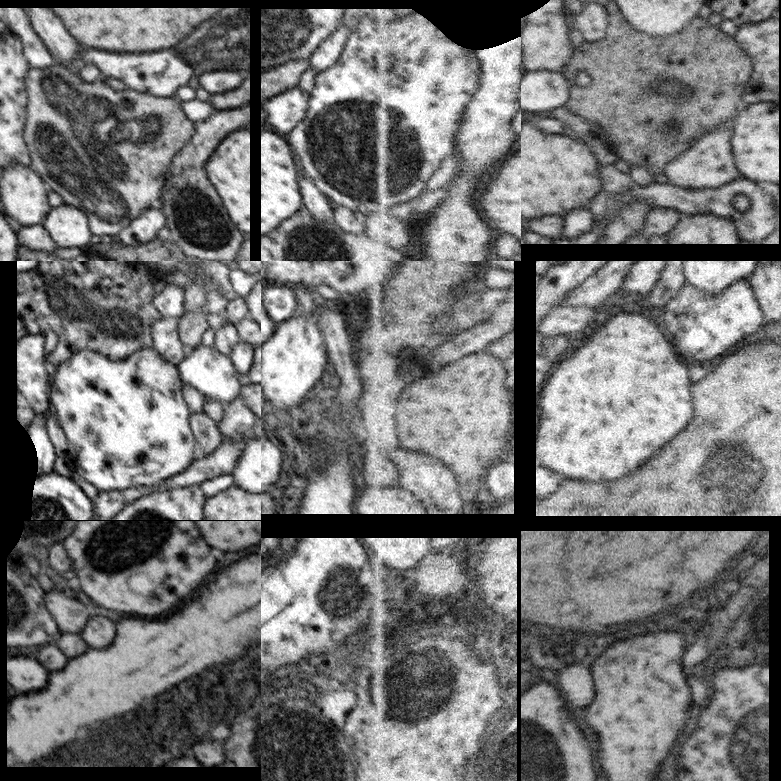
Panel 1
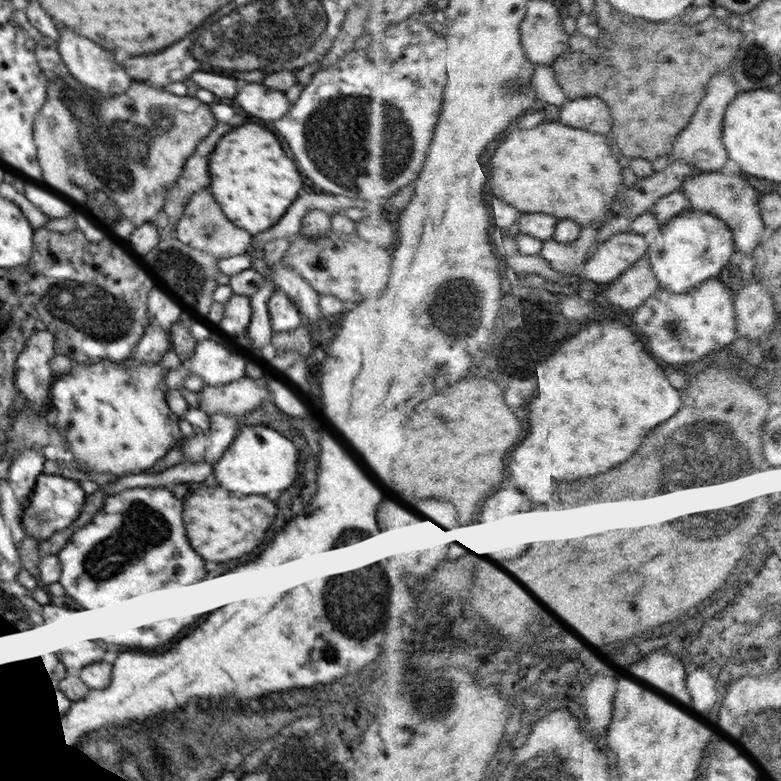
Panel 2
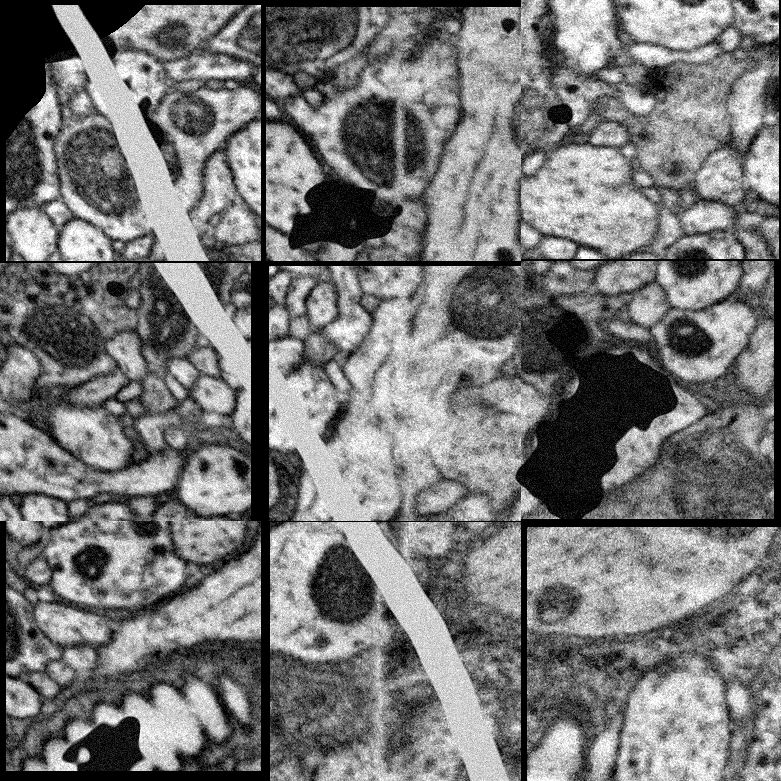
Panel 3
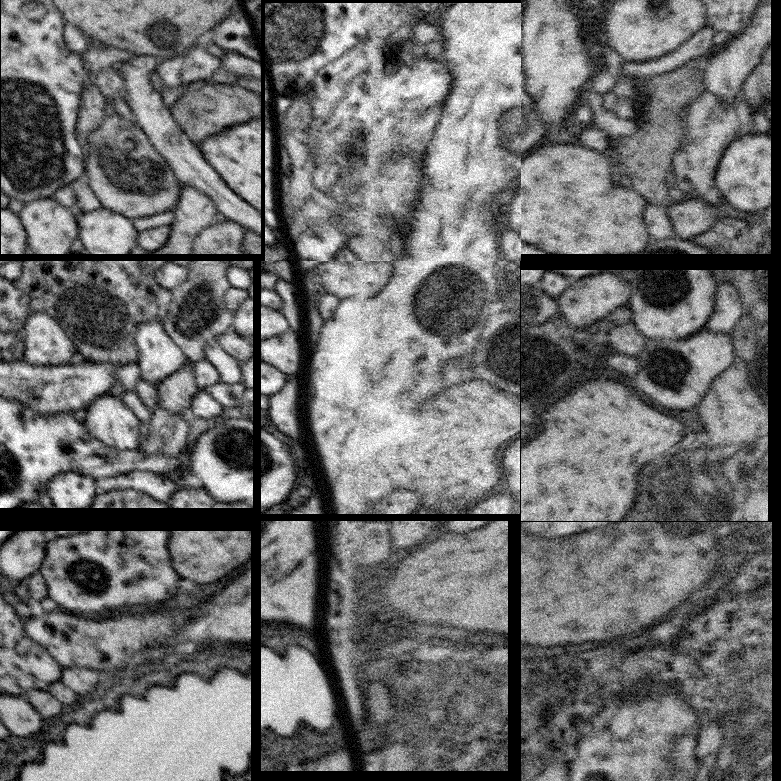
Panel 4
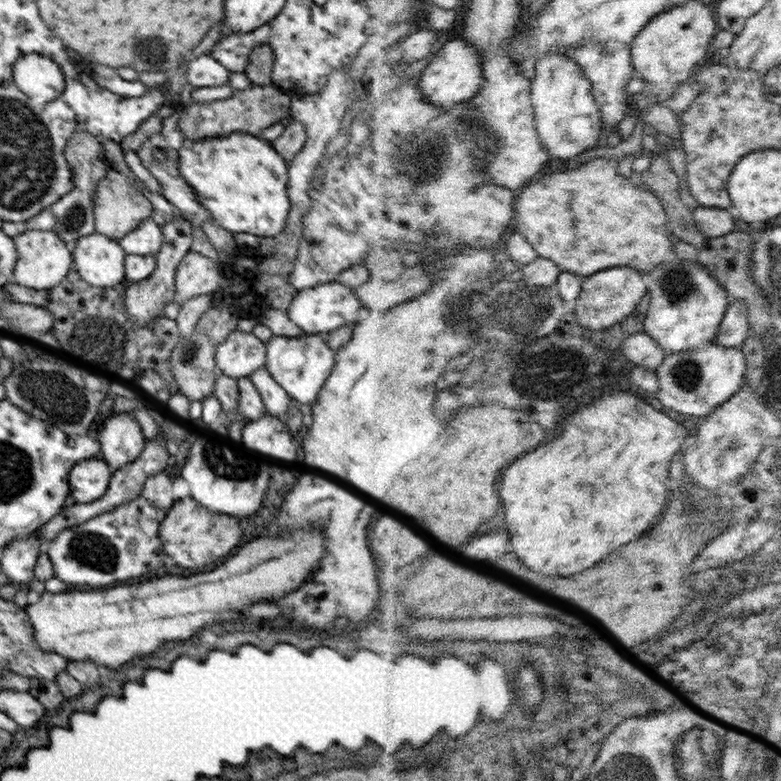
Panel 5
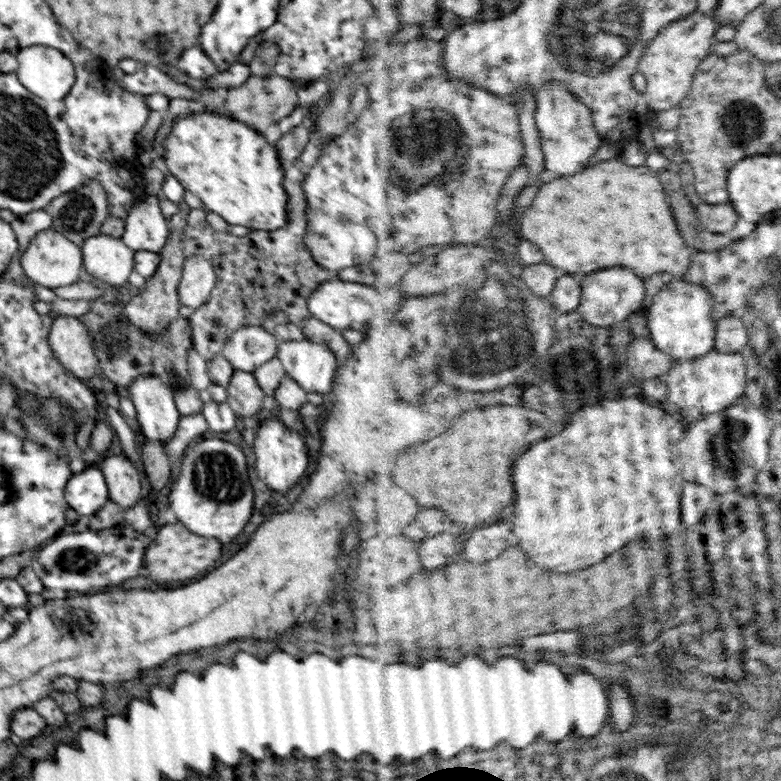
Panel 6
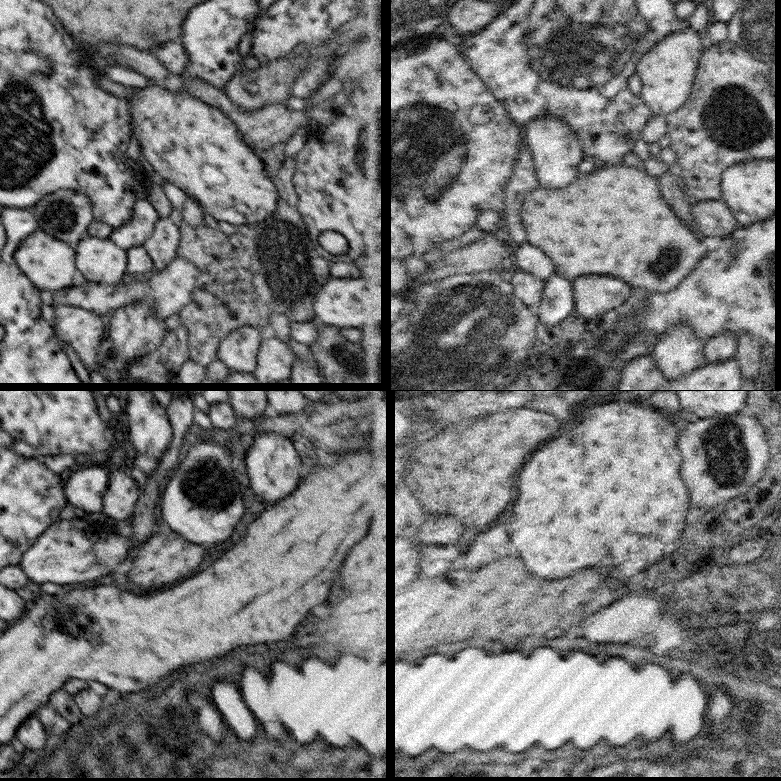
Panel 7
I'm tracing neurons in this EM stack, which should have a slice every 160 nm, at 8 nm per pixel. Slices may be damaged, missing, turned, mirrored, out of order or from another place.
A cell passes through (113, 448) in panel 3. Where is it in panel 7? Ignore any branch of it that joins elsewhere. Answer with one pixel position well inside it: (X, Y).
(122, 498)

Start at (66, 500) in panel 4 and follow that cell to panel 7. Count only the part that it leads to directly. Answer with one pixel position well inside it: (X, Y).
(86, 489)

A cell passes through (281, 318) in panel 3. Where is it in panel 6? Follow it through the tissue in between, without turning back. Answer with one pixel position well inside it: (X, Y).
(249, 348)

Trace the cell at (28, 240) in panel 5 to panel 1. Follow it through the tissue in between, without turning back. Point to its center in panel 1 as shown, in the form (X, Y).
(24, 196)

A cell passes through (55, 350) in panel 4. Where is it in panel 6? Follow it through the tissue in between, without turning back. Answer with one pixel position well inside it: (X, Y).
(72, 344)

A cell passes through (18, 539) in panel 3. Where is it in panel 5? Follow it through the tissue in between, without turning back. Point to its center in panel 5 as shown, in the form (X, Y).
(18, 562)

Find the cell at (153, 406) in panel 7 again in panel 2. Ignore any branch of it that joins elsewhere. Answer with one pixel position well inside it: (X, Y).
(164, 308)

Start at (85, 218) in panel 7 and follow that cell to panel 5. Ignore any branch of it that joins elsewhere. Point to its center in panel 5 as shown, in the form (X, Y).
(74, 215)

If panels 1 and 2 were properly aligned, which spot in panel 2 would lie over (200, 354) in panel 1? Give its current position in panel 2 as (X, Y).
(194, 340)

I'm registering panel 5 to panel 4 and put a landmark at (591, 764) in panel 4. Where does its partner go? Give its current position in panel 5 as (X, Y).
(618, 750)

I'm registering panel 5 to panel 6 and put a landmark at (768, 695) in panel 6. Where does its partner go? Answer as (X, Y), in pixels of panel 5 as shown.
(762, 706)

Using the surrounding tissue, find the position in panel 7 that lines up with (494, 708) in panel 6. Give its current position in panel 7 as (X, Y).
(498, 704)

